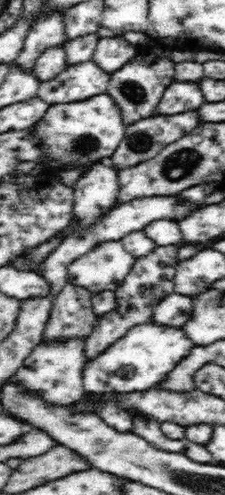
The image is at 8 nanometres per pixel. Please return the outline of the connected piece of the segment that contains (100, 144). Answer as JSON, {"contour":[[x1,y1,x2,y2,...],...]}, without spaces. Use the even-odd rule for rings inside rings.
{"contour":[[103,92,102,95,70,103,55,104,45,111,42,119,30,128,30,136,36,136,40,143,42,160,74,164,84,167,93,161,109,161,122,141,126,125,122,122,122,111,113,97]]}

